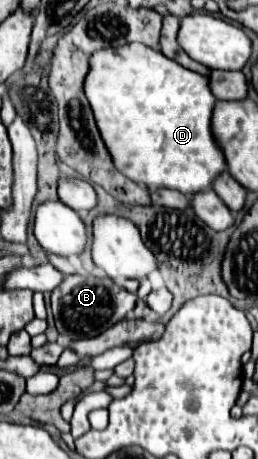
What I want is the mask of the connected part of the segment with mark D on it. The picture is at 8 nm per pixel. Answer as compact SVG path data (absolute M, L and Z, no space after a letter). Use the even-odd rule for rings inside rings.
M124 45L124 47L118 47L118 49L102 49L98 53L94 53L92 61L90 61L90 77L86 77L86 97L94 109L94 117L98 121L98 129L102 133L102 139L106 141L106 147L110 149L110 155L114 157L114 165L120 173L124 173L128 179L136 181L136 183L144 183L150 191L156 191L156 189L176 189L180 193L186 193L188 197L194 197L196 193L202 193L206 189L212 187L214 179L226 171L226 161L224 161L224 153L218 145L218 141L214 139L212 135L212 111L214 111L214 105L216 105L216 97L210 89L210 83L206 77L178 65L176 61L170 61L168 57L164 57L160 51L156 49L150 49L146 45Z

